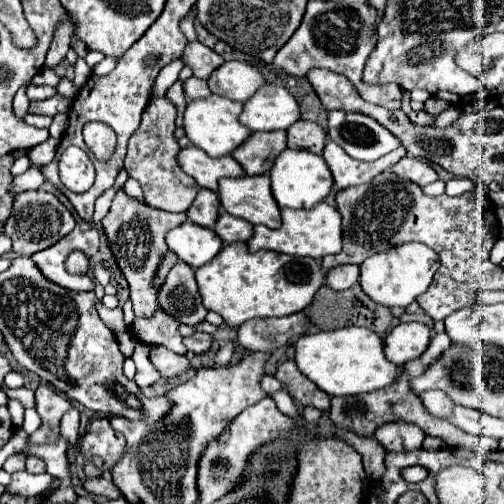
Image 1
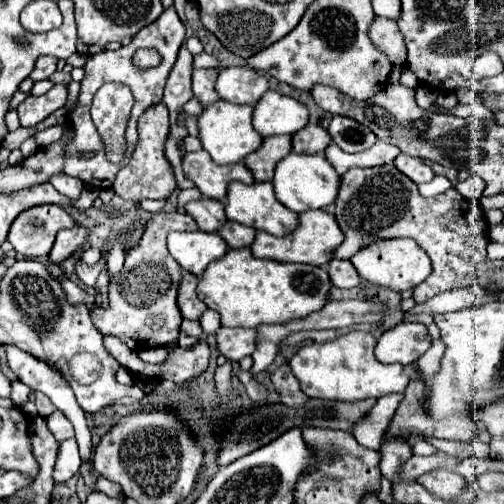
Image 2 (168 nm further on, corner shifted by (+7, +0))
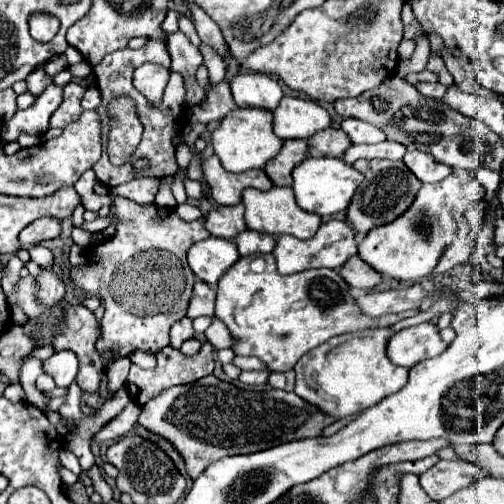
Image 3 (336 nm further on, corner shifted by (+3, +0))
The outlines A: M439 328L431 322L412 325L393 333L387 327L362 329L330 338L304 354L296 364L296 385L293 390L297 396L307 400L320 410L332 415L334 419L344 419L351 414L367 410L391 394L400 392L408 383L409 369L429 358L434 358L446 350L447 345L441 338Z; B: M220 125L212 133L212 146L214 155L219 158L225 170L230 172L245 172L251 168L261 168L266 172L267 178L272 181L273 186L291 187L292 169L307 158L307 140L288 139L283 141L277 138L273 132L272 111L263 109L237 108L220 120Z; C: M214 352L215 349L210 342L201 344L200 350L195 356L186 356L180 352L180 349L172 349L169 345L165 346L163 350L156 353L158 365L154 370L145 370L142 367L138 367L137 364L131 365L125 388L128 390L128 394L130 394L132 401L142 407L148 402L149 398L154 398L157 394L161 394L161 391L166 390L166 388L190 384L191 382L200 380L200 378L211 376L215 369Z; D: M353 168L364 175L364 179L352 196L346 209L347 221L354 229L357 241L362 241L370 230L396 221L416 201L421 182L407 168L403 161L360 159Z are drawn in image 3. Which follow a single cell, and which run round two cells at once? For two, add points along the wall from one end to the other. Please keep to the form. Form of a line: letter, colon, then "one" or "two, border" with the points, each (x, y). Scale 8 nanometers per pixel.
A: two, border (392, 332), (385, 345), (385, 354), (394, 363), (408, 369)
B: two, border (283, 141), (281, 147), (263, 166), (264, 168)
C: one
D: one

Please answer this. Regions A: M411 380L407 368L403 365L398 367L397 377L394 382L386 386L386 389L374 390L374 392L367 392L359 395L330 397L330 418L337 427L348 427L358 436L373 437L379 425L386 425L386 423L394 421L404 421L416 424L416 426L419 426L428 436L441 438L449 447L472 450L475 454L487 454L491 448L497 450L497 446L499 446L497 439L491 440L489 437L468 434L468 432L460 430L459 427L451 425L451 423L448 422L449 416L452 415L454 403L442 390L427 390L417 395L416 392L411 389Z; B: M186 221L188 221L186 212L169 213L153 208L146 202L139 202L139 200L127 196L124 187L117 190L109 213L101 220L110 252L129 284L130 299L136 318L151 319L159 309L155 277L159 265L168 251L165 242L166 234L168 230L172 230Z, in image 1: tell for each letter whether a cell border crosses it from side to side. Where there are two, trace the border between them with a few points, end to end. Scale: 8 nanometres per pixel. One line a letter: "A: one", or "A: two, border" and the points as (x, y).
A: two, border (419, 395), (420, 402), (428, 412), (439, 419), (447, 421)
B: one

